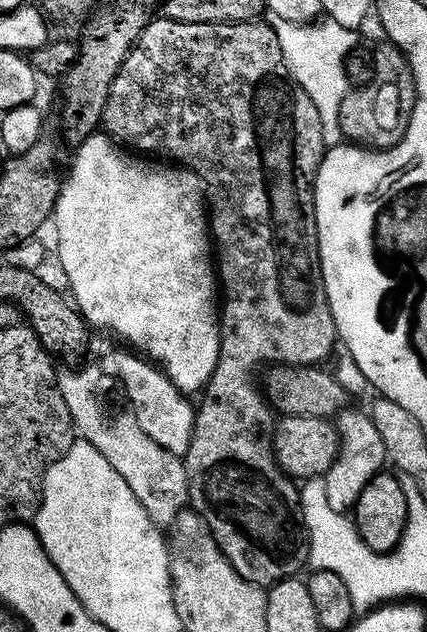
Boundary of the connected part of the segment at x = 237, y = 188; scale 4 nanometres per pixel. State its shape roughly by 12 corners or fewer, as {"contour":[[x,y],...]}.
{"contour":[[265,21],[147,23],[100,127],[202,178],[216,369],[189,506],[308,559],[258,363],[336,347],[320,113]]}

